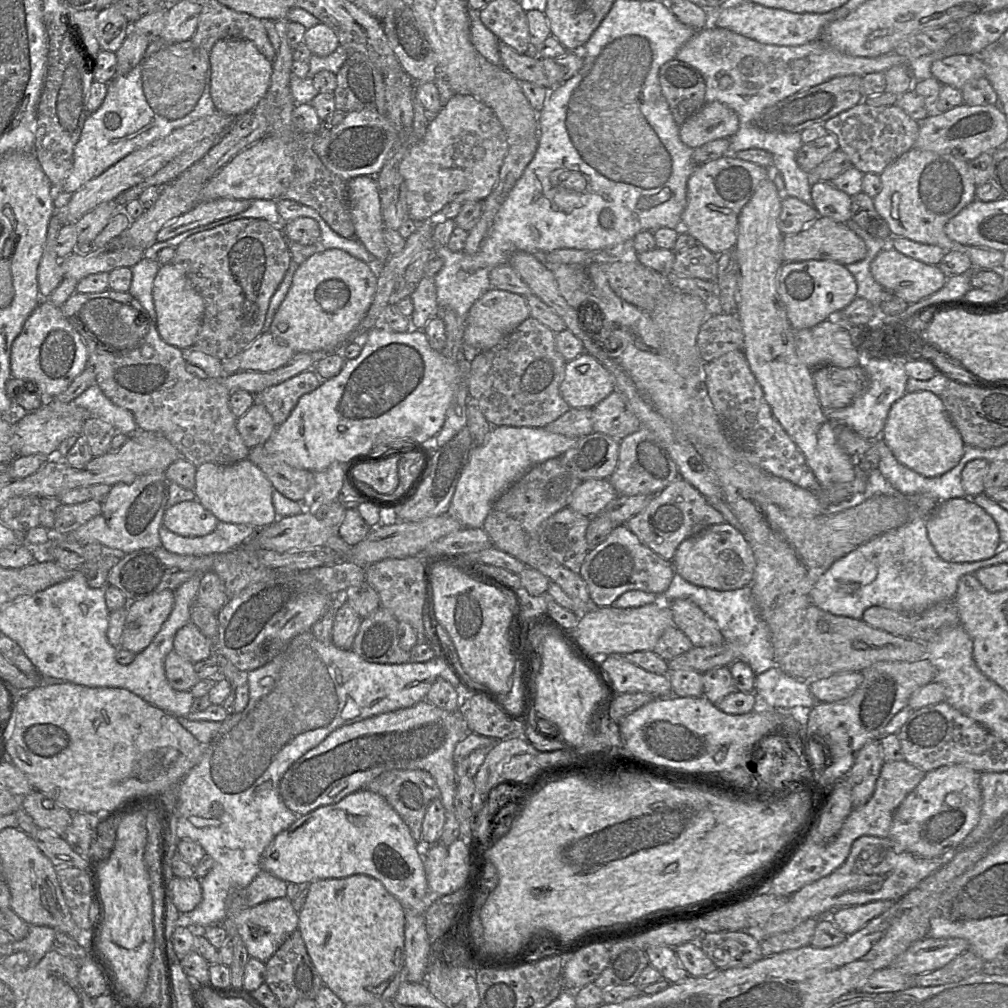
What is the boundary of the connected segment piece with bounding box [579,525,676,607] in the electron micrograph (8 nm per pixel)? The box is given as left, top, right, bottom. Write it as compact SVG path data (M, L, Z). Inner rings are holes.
M618 525L598 547L586 555L579 575L585 580L594 604L605 607L612 606L622 594L630 590L664 594L675 573L672 560L664 559L642 544L626 525Z

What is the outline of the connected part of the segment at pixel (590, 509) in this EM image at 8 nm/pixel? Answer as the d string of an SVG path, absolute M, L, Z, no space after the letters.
M590 479L581 482L574 490L568 507L584 516L593 517L618 496L608 479Z

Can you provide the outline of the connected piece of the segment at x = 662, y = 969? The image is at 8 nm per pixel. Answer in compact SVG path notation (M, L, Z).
M655 945L646 948L650 966L656 968L671 983L684 981L689 974L682 966L676 948L667 945Z

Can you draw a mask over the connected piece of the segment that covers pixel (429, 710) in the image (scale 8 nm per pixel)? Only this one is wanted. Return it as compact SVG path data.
M422 700L408 708L341 726L286 771L279 785L281 799L292 812L305 815L319 807L340 802L349 794L364 789L372 780L385 772L397 769L420 769L428 771L435 778L445 810L454 812L457 777L453 754L457 743L463 740L468 732L467 723L459 709L449 712L427 700Z

